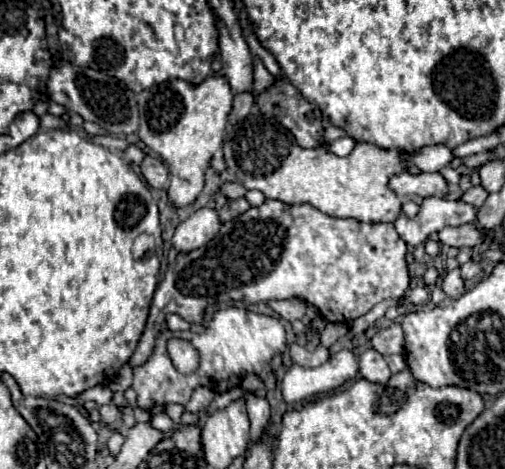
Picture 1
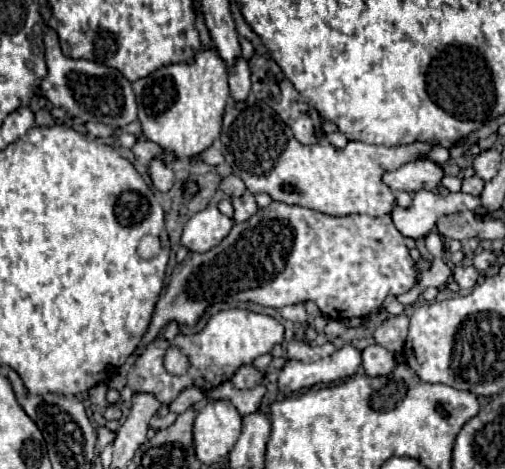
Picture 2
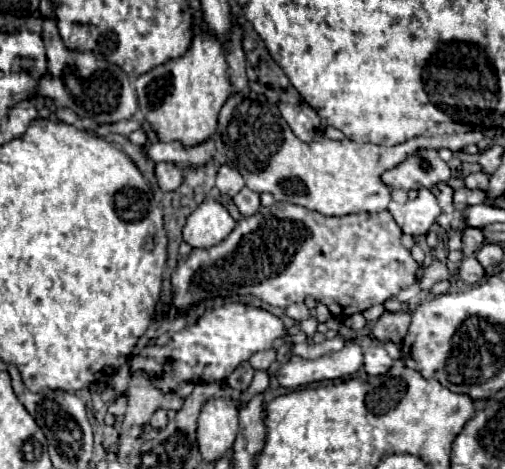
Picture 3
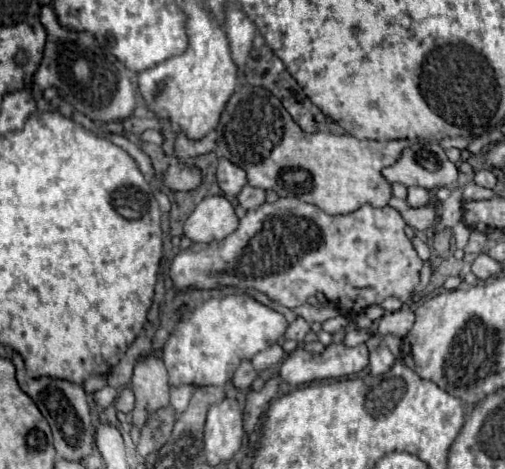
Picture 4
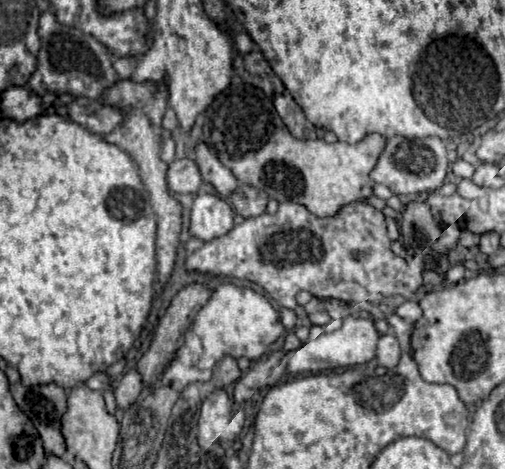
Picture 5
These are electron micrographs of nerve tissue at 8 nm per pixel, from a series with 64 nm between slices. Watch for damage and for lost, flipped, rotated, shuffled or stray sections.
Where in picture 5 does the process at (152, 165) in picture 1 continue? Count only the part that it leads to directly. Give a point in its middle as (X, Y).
(182, 176)

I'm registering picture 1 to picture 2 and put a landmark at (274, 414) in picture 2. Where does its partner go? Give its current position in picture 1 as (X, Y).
(280, 421)

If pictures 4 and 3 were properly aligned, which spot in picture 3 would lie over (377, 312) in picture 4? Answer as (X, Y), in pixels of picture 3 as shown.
(373, 311)

